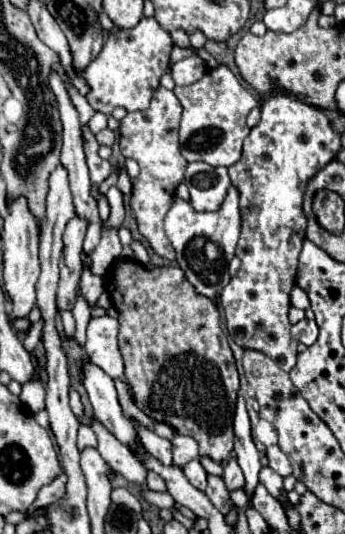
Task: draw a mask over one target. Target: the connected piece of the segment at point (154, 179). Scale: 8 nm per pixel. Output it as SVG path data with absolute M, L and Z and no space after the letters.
M159 87L151 99L149 109L145 111L131 111L119 121L119 149L123 157L131 157L139 163L139 177L133 181L131 189L131 211L135 215L139 233L149 241L153 251L173 261L175 249L171 247L165 229L163 219L167 215L167 209L171 209L171 201L175 199L175 189L179 183L183 183L183 175L187 169L187 161L179 153L179 121L181 121L183 107L179 105L179 99L173 91L167 91L165 87Z

